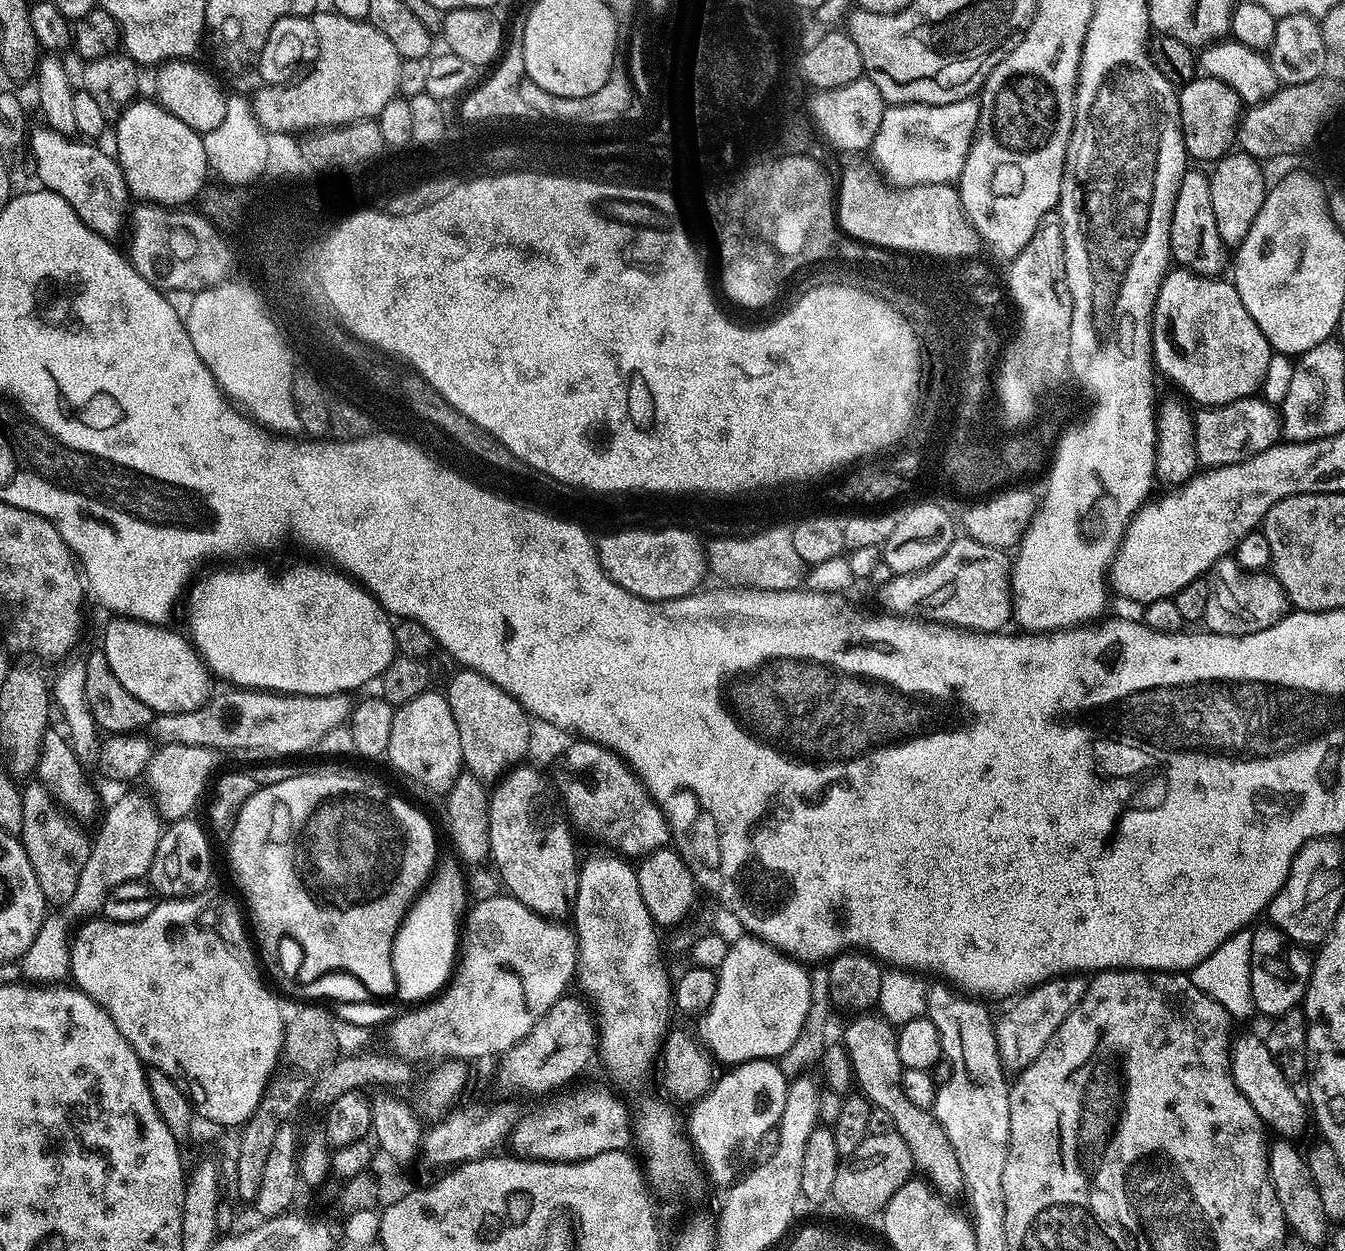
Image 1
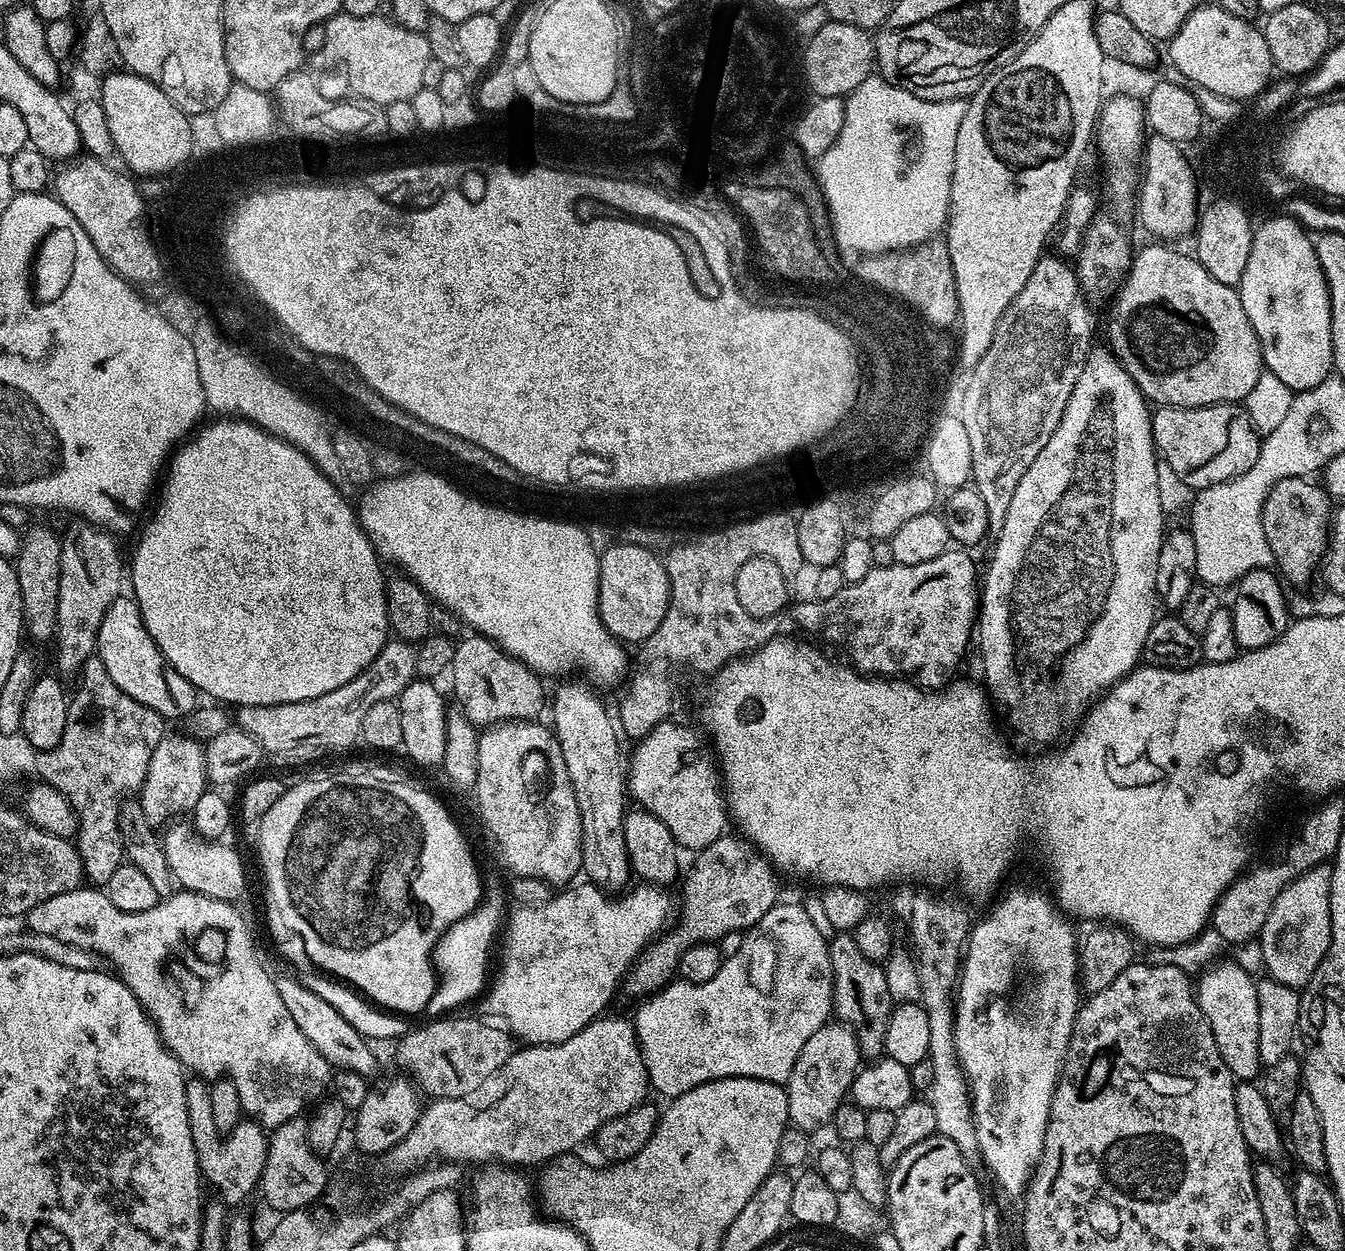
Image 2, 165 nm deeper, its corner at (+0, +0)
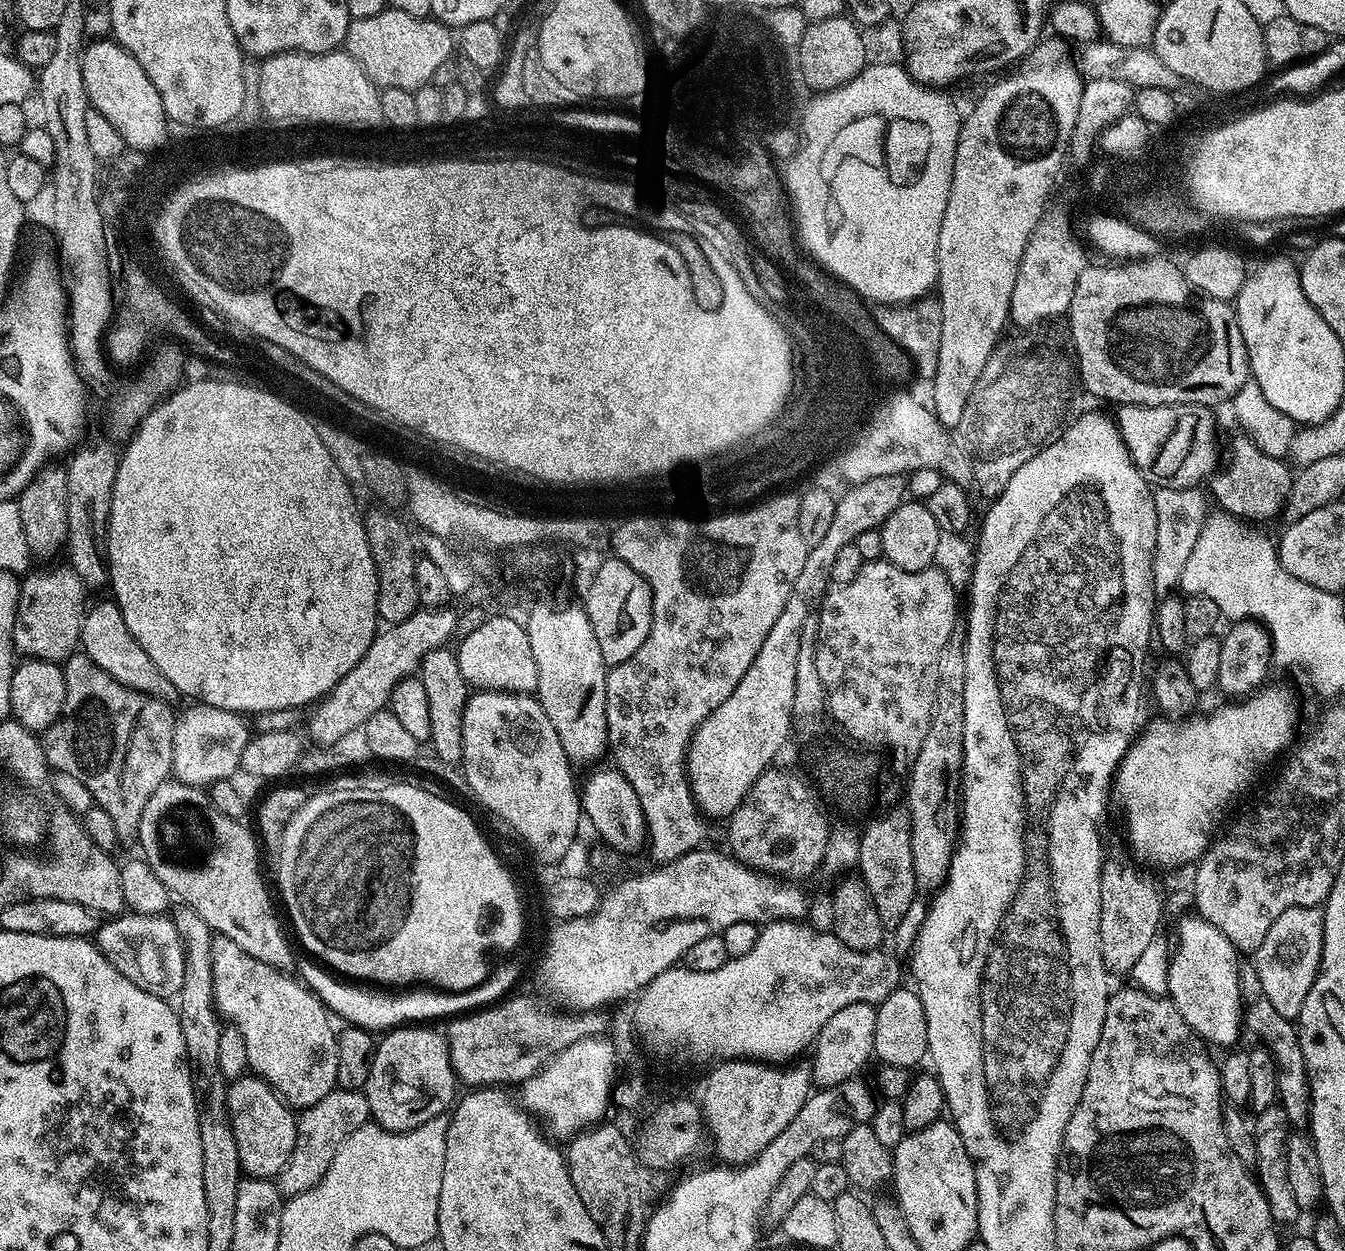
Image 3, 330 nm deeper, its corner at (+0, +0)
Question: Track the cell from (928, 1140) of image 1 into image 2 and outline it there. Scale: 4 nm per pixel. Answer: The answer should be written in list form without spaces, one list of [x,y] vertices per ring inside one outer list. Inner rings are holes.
[[[836,934],[828,940],[832,967],[832,1010],[835,1019],[856,1036],[861,1057],[885,1055],[884,1035],[894,1003],[887,989],[887,978],[877,961],[866,958],[851,934]]]

